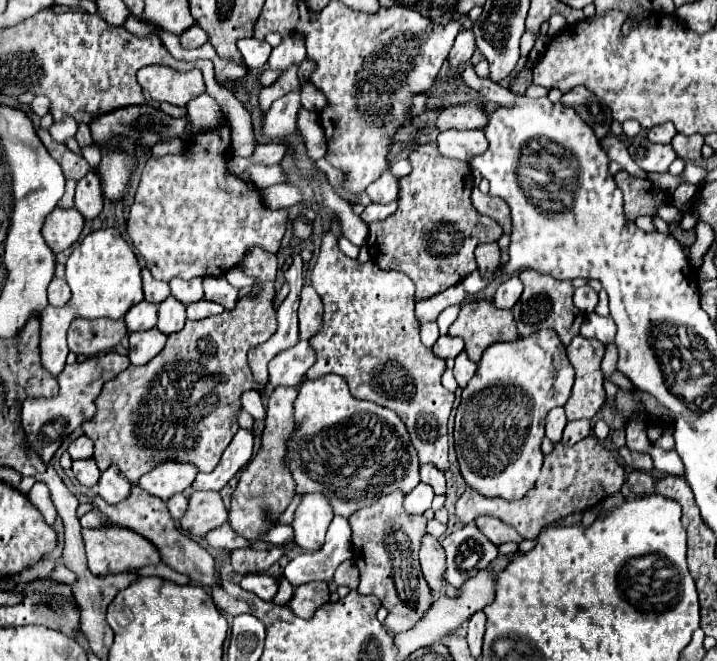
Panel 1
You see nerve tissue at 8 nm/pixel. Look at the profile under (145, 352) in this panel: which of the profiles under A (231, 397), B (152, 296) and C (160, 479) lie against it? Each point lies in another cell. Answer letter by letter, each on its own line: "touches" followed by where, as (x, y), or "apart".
A: touches (151, 358)
B: apart
C: apart

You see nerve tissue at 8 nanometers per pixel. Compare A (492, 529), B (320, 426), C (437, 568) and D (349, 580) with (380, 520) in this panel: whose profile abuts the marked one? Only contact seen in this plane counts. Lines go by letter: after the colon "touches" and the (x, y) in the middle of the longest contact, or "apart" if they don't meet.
A: apart
B: touches (378, 499)
C: touches (420, 566)
D: touches (358, 572)

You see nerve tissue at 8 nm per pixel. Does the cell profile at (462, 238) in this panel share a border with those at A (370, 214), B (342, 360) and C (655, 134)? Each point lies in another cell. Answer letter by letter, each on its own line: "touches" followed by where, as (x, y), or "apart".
A: touches (387, 216)
B: touches (399, 271)
C: apart

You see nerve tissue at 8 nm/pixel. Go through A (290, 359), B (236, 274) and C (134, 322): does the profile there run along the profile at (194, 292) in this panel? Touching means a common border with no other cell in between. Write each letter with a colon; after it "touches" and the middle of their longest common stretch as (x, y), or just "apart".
A: apart
B: apart
C: apart

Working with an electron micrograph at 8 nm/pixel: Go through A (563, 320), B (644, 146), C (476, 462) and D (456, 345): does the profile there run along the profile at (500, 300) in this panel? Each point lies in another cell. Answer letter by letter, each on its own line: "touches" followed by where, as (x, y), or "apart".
A: touches (522, 289)
B: apart
C: apart
D: apart

